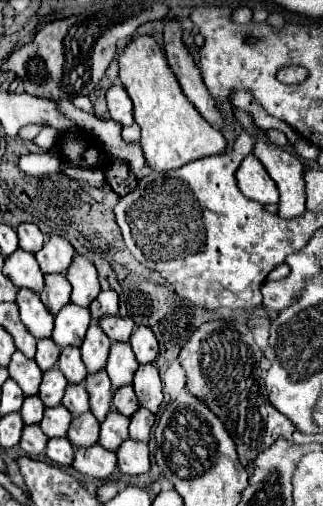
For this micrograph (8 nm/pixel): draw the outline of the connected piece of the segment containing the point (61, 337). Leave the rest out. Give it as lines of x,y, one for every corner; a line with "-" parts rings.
67,303
55,315
55,329
53,329
51,339
59,347
69,347
69,345
79,347
89,327
89,321
91,321
91,315
87,307
77,307
75,303

